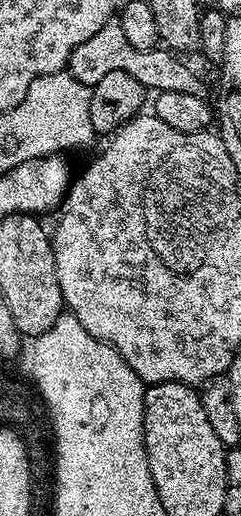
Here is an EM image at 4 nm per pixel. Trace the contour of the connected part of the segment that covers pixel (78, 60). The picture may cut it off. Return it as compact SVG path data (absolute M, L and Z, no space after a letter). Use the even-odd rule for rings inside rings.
M112 20L103 25L101 32L89 36L85 44L77 44L77 48L73 48L67 61L66 73L73 75L81 84L92 87L109 72L129 72L133 80L141 80L141 84L151 92L172 90L189 92L189 96L207 98L209 92L206 84L179 58L182 57L176 56L167 48L133 48L133 44L129 44L129 39L125 37L125 32L121 32L118 21Z

